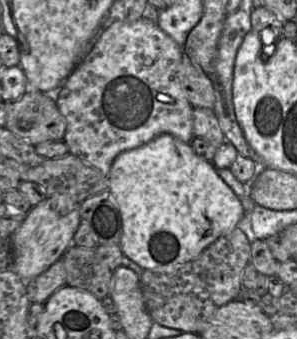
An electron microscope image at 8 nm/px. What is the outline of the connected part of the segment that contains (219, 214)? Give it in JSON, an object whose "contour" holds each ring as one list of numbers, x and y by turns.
{"contour":[[161,134,150,142,120,153,108,179,122,218,120,248,125,256,145,270,171,272,197,258,210,244,235,228,244,215,242,202,217,173,210,161,197,156,190,146,171,134]]}

